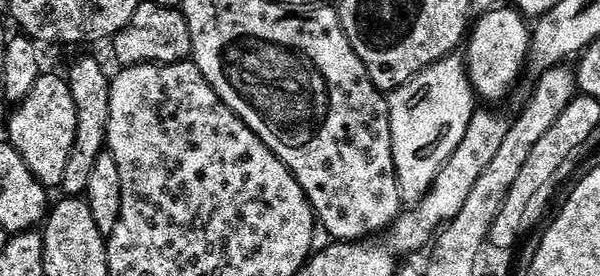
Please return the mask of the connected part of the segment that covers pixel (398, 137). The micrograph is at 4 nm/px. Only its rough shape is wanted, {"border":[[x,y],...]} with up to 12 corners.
{"border":[[454,54],[388,101],[413,206],[466,137],[477,95]]}

